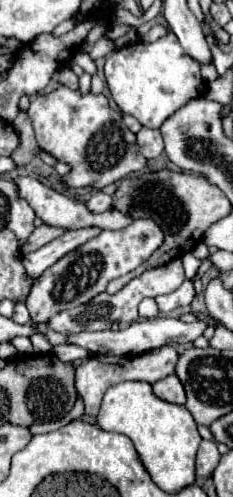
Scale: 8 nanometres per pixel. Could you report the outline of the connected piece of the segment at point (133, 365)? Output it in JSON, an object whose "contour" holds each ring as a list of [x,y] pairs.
{"contour":[[[165,346],[159,352],[141,354],[141,356],[91,356],[87,362],[83,362],[77,368],[77,374],[75,374],[77,392],[85,402],[85,414],[97,416],[99,404],[101,404],[107,388],[111,388],[119,382],[125,382],[125,380],[145,380],[145,382],[153,384],[153,382],[173,374],[177,360],[179,360],[179,352],[175,350],[175,346]]]}

